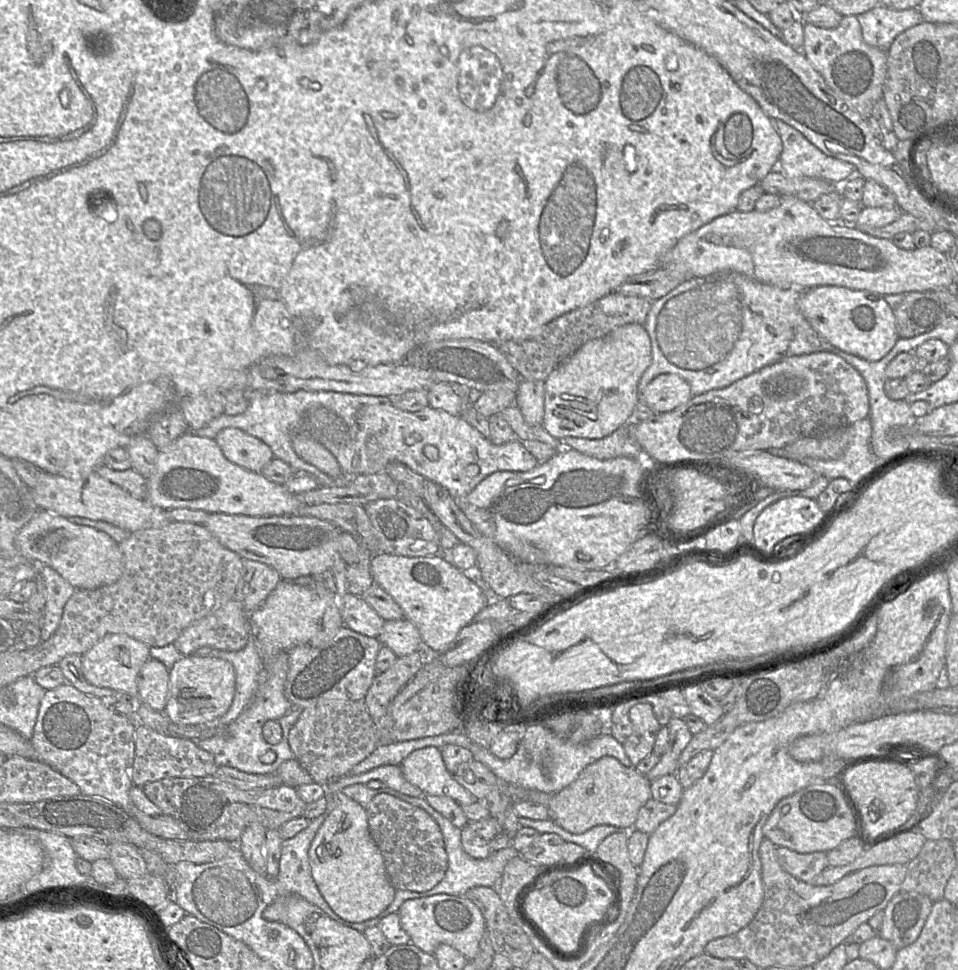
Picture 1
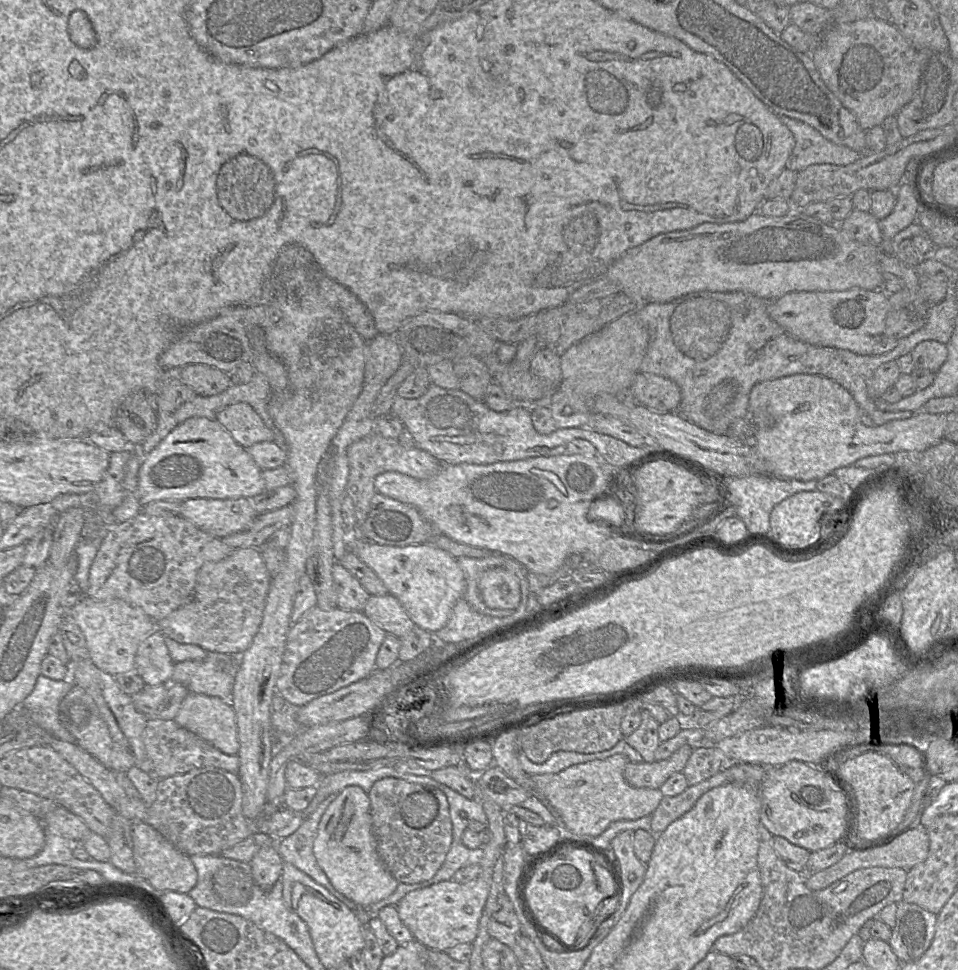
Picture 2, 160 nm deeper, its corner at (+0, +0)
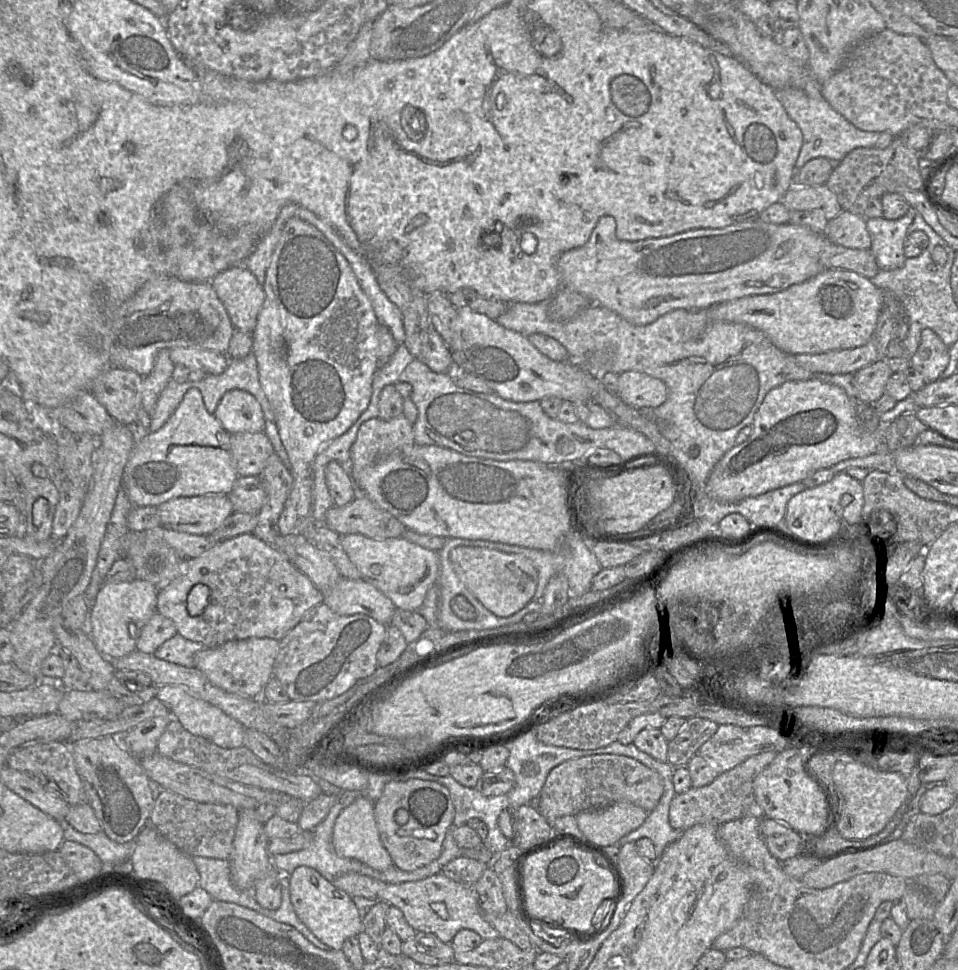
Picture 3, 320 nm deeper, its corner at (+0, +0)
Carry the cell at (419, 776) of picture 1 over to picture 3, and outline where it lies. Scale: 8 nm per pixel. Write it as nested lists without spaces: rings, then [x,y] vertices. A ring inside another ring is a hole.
[[[349,872],[337,876],[333,884],[351,897],[361,896],[399,908],[407,923],[415,931],[434,934],[444,943],[450,943],[461,929],[473,930],[483,940],[500,937],[499,932],[483,918],[475,884],[461,884],[442,873],[418,881],[390,884],[366,875]]]

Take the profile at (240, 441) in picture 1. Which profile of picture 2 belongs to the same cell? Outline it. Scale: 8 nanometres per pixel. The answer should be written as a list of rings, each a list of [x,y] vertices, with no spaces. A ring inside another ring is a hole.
[[[246,402],[227,406],[218,414],[217,419],[245,449],[258,442],[274,441],[273,432],[267,428],[254,408]]]

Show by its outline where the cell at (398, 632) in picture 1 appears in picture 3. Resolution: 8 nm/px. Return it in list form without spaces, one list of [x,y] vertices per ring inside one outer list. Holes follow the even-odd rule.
[[[341,578],[334,588],[324,593],[328,607],[339,615],[364,614],[389,625],[396,607],[380,590],[363,579]]]

